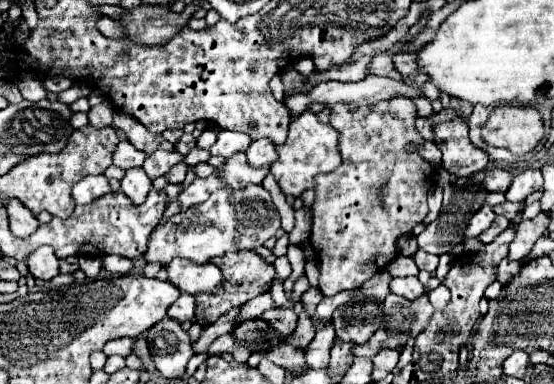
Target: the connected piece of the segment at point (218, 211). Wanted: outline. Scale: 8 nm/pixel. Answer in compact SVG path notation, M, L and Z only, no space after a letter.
M247 186L243 190L219 188L207 202L175 214L169 222L159 224L149 238L145 252L147 262L167 266L173 258L187 258L191 262L209 262L215 256L233 250L255 250L265 244L281 228L279 212L263 186Z

